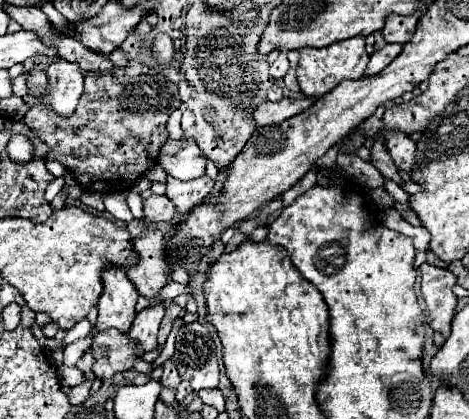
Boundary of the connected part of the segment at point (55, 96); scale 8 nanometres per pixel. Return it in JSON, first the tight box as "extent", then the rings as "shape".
{"extent":[16,60,84,121],"shape":[[[60,60],[60,62],[52,62],[48,66],[46,74],[48,74],[50,90],[46,90],[46,94],[42,94],[42,96],[30,94],[24,96],[25,104],[17,110],[16,121],[22,120],[26,112],[39,103],[52,106],[52,110],[56,114],[60,114],[62,118],[70,118],[70,114],[74,114],[78,98],[84,90],[82,70],[66,60]]]}

